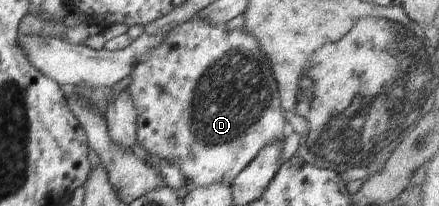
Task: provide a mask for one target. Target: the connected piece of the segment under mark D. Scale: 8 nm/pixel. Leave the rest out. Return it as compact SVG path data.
M192 19L186 23L182 23L168 32L165 41L154 49L147 60L140 62L133 70L132 81L127 91L133 98L135 109L137 110L137 142L147 150L148 154L156 155L171 162L178 167L180 172L185 176L187 182L193 182L196 187L205 187L214 183L226 183L231 185L232 181L238 174L242 172L254 160L262 147L270 143L283 142L285 112L281 107L281 96L274 78L268 57L262 52L256 38L250 33L234 28L232 31L225 27L225 24L213 27L208 21L203 19Z

